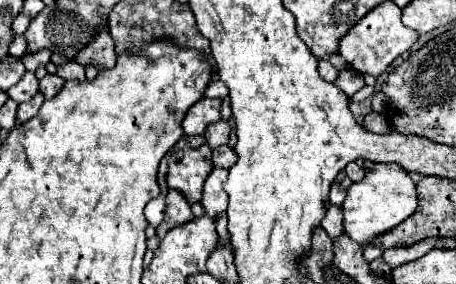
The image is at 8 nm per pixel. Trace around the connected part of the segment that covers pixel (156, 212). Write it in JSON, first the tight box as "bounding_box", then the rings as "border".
{"bounding_box":[144,195,164,227],"border":[[[158,195],[156,199],[148,201],[148,205],[146,205],[146,209],[144,209],[144,215],[146,215],[148,223],[150,223],[152,227],[156,227],[156,225],[164,219],[164,195]]]}

